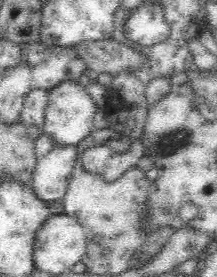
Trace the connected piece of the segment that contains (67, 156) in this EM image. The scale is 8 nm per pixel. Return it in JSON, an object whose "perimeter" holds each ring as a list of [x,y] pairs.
{"perimeter":[[[42,133],[35,140],[35,155],[37,163],[31,186],[34,195],[46,204],[64,199],[77,162],[77,148],[60,147]]]}

